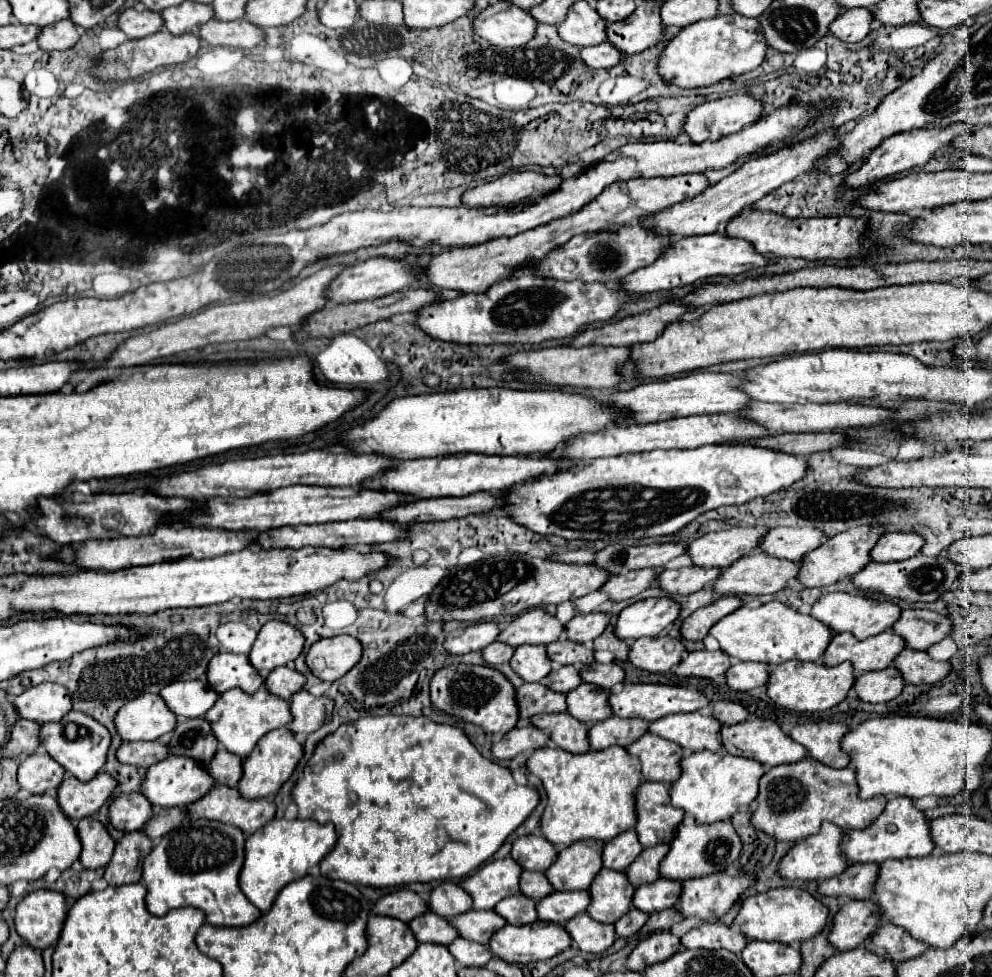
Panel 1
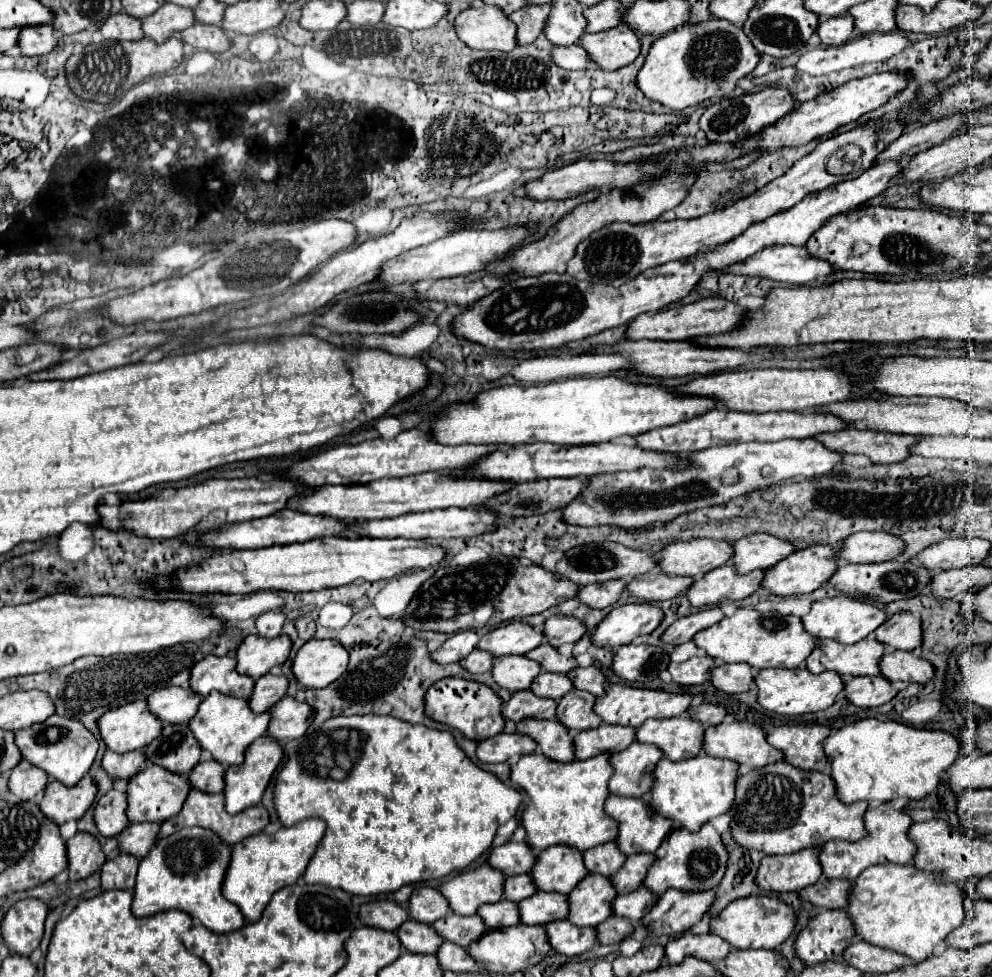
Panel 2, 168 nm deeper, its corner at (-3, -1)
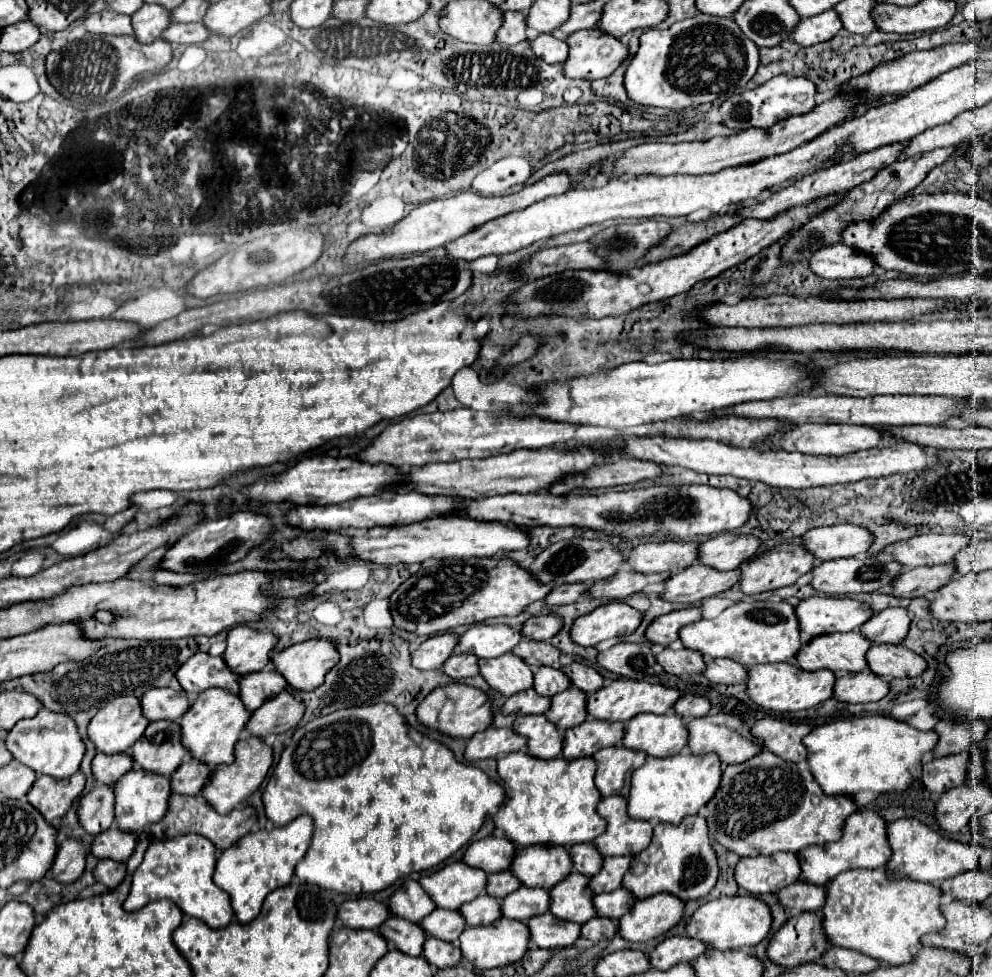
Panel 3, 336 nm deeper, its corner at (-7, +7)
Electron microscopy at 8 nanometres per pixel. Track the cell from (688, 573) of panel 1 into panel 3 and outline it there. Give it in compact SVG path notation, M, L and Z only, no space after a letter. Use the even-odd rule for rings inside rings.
M619 570L609 580L599 580L597 584L589 586L591 598L609 598L609 600L623 600L631 594L641 592L647 584L655 584L667 580L669 574L641 574L633 570Z

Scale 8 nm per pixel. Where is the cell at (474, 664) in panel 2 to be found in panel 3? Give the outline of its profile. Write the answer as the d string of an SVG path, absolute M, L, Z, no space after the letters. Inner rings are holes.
M451 654L449 660L445 660L445 664L443 664L443 672L453 680L477 676L477 672L479 672L477 656L473 656L473 654L457 654L455 656L455 654Z

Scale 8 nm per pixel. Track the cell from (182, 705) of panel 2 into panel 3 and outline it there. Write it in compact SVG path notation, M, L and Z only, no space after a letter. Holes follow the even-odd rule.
M151 688L141 696L141 710L147 720L177 720L189 708L189 698L183 690Z

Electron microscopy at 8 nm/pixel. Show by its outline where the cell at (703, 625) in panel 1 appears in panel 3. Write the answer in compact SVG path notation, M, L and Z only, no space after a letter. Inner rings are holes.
M691 606L691 608L683 608L683 610L675 610L669 614L663 614L659 618L655 618L647 630L645 630L645 640L649 644L661 644L667 646L671 642L675 642L679 638L679 628L701 620L701 610Z

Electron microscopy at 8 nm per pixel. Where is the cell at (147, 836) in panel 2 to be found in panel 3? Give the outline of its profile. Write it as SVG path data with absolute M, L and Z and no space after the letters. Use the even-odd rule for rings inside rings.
M115 824L97 834L91 842L91 854L97 858L97 860L121 860L125 862L131 854L133 854L133 848L137 844L137 836L129 834L129 832L121 832Z

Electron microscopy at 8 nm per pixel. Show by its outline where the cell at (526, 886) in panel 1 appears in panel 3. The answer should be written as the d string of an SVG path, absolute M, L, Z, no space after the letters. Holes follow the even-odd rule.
M499 872L499 874L489 874L489 884L487 884L487 894L493 898L505 898L507 894L515 892L519 888L519 880L511 872Z

